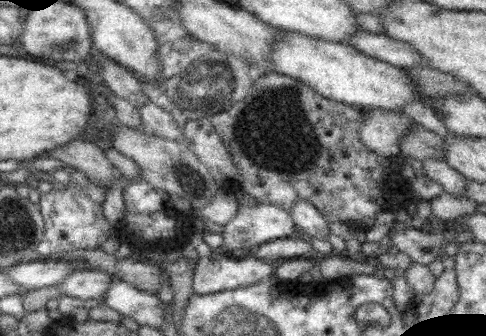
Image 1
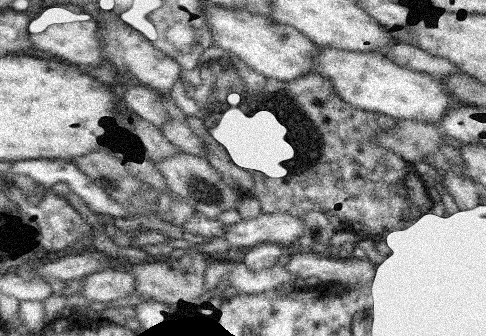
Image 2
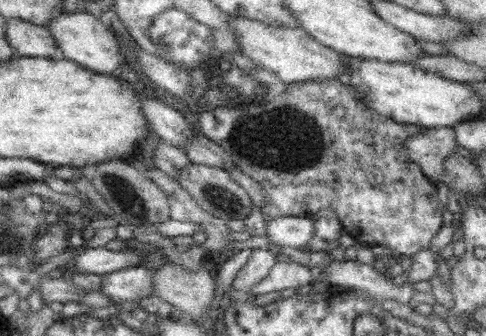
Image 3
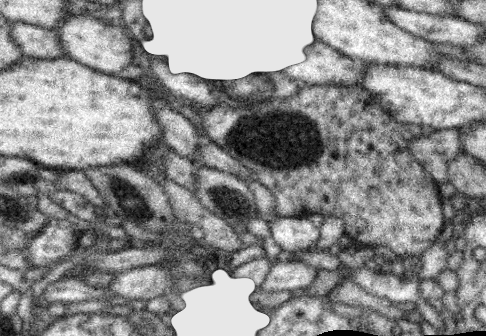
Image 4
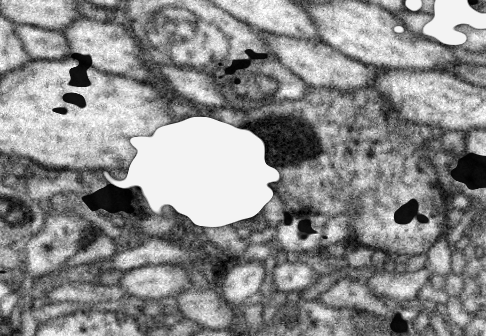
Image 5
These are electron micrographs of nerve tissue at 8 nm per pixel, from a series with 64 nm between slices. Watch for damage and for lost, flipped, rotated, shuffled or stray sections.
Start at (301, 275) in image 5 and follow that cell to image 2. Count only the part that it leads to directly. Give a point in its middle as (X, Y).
(237, 276)

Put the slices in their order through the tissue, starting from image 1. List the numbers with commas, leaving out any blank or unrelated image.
1, 2, 3, 4, 5

